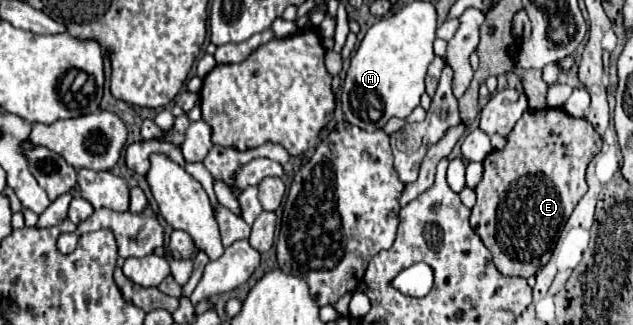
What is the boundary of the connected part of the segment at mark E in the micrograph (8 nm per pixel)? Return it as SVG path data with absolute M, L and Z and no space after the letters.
M543 108L527 110L507 136L507 146L503 150L493 150L483 160L485 170L483 180L475 188L477 204L471 210L471 228L493 254L493 264L501 274L529 278L549 262L561 228L587 192L585 170L599 150L601 136L585 118L575 118L561 108Z

